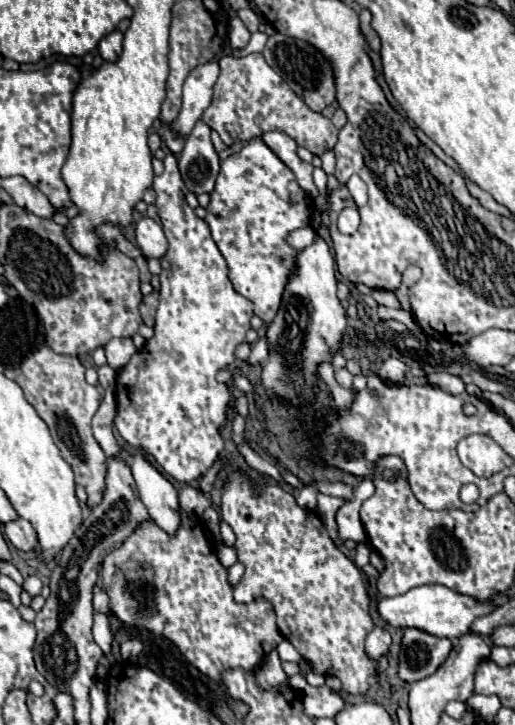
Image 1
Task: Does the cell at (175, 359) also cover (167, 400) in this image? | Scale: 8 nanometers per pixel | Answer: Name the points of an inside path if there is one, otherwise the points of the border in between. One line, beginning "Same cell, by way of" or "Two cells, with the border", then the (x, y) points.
Same cell, by way of (178, 382)

